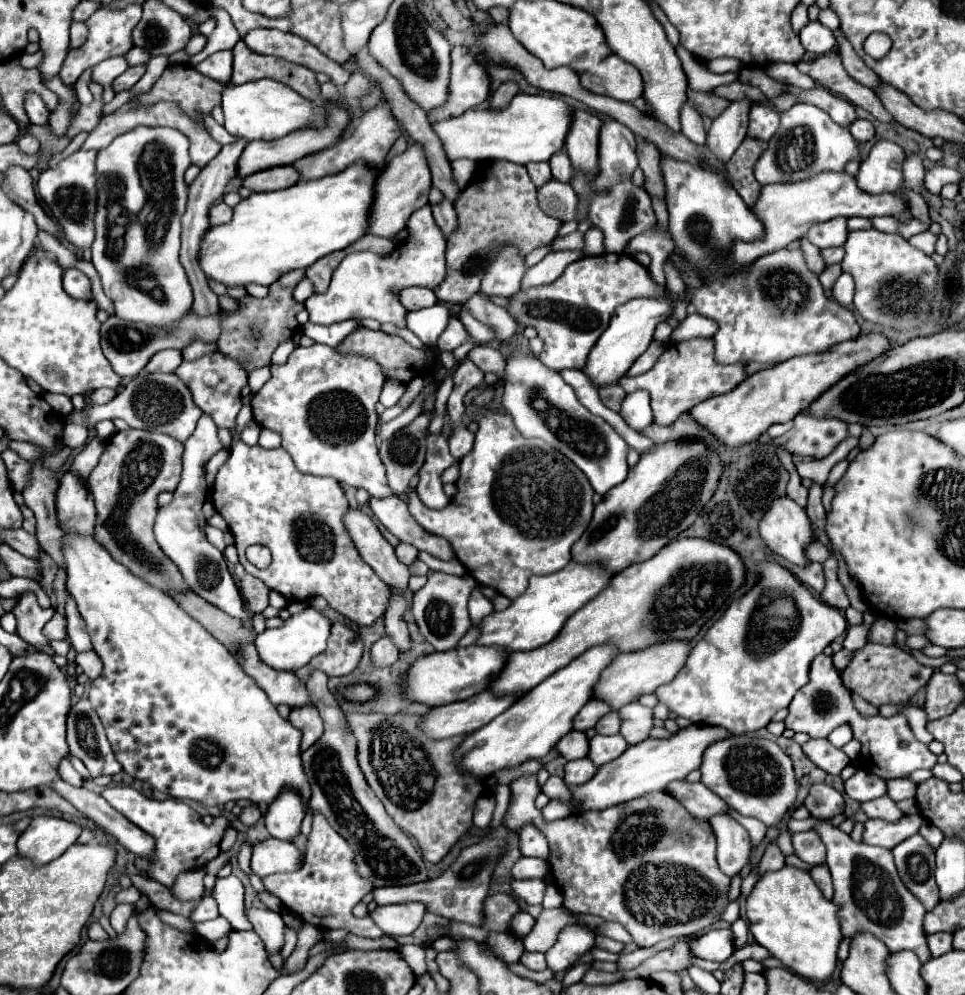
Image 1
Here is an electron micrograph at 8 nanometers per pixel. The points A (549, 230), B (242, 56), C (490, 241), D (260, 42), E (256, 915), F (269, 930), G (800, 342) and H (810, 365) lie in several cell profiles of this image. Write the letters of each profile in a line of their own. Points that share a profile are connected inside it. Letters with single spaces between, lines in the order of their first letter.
A C
B
D
E F
G
H

